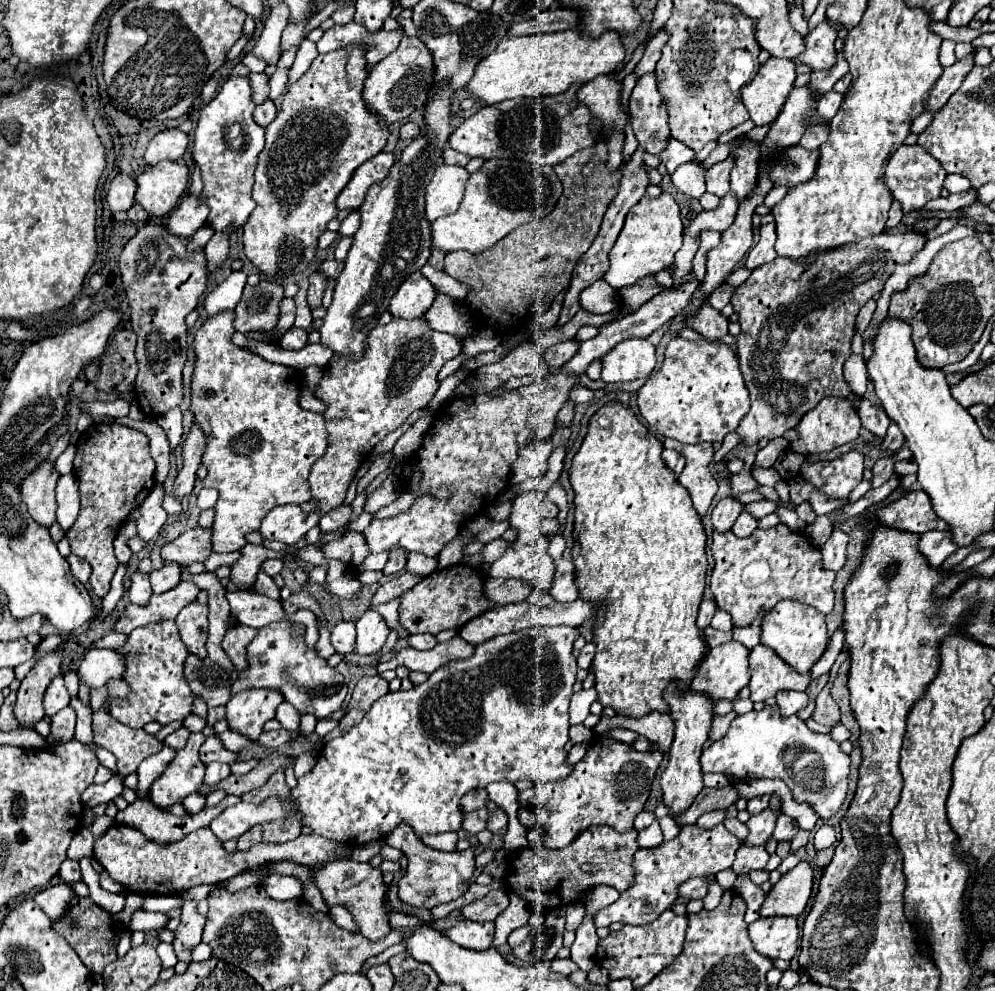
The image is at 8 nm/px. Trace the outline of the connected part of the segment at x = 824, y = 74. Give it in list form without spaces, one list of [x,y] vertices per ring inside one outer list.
[[[836,63],[832,69],[826,71],[812,71],[810,75],[810,83],[808,87],[812,89],[812,93],[816,95],[816,99],[828,91],[832,91],[834,83],[848,73],[848,63]]]

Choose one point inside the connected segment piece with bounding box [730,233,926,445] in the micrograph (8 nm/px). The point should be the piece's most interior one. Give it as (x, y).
(797, 319)

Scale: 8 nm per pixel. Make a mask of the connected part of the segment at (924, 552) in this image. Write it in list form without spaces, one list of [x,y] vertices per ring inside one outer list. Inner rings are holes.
[[[928,531],[920,535],[918,551],[928,561],[930,567],[940,567],[946,557],[950,557],[958,547],[952,543],[948,531]]]

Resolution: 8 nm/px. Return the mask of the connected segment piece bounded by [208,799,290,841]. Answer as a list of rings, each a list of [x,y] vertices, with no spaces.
[[[268,799],[268,803],[262,805],[252,805],[252,803],[236,803],[228,809],[224,809],[212,823],[208,825],[214,835],[220,841],[228,839],[238,839],[248,827],[254,827],[256,823],[266,823],[268,819],[280,819],[290,813],[290,807],[284,807],[284,803],[276,799]]]

